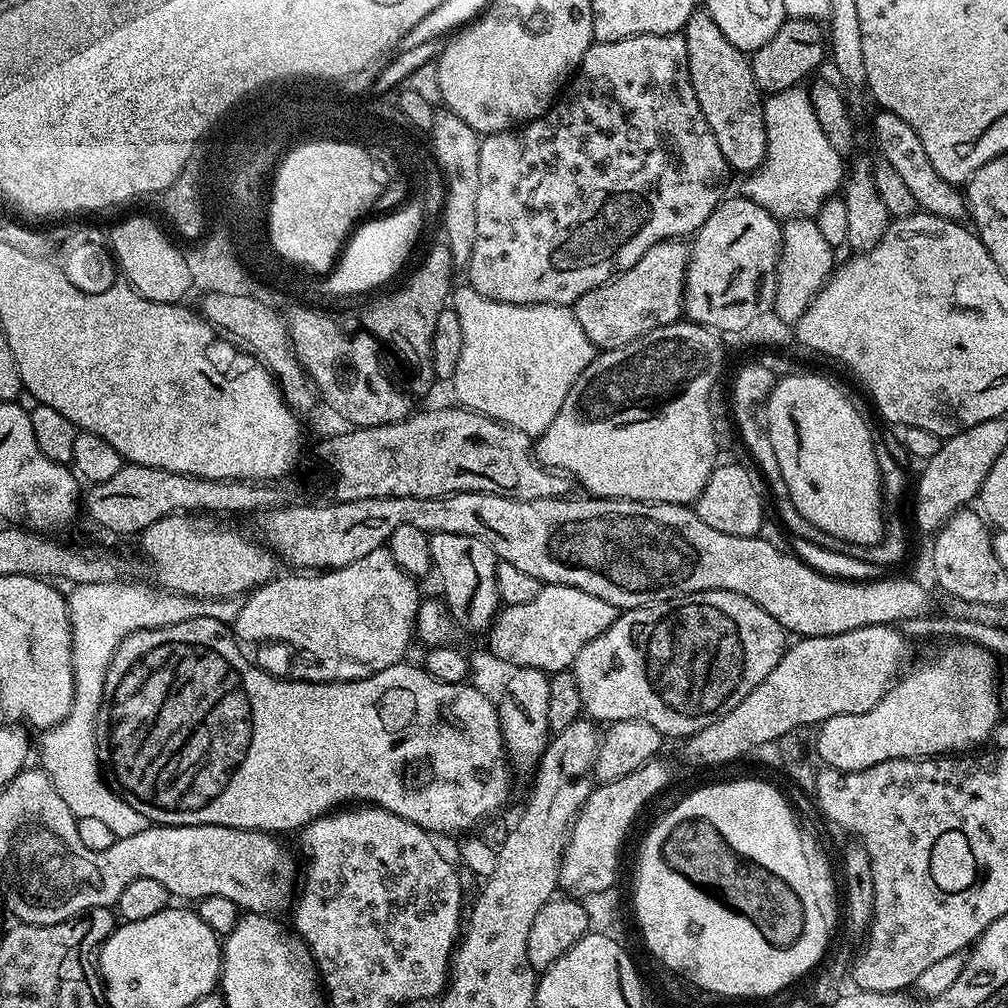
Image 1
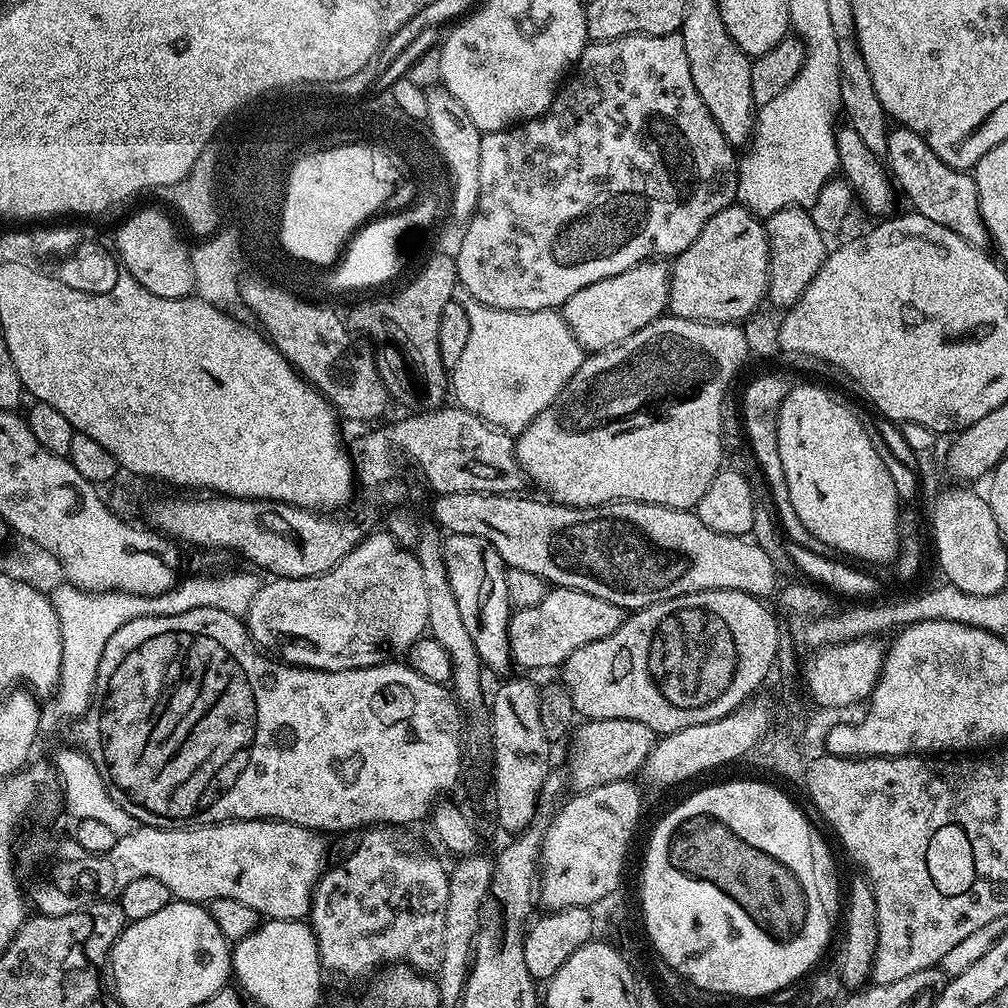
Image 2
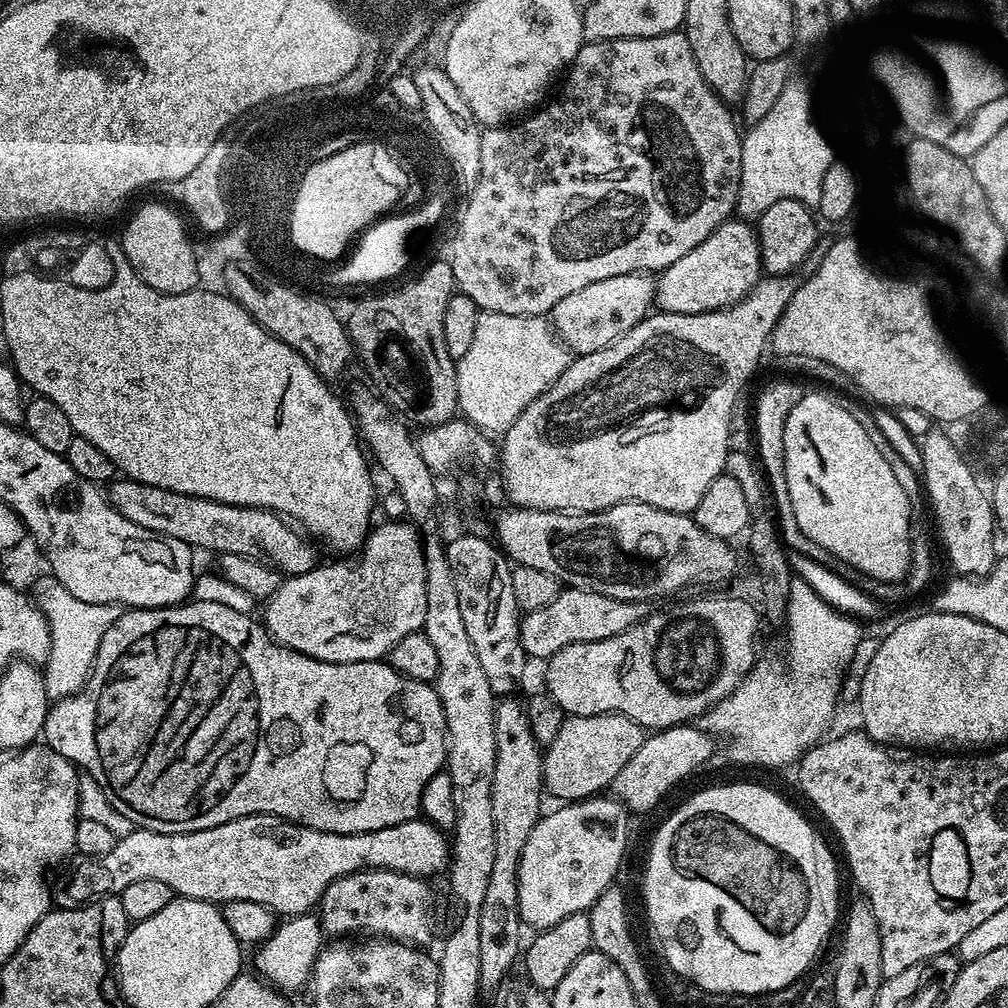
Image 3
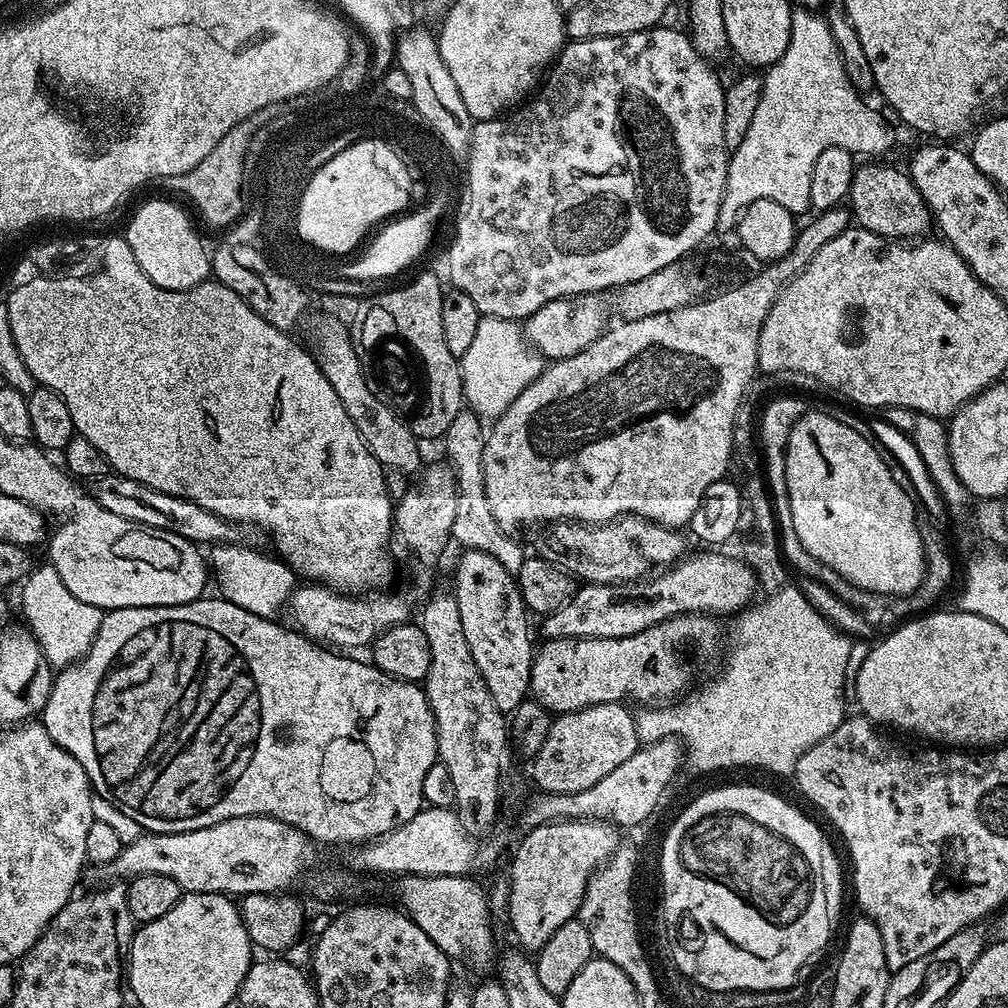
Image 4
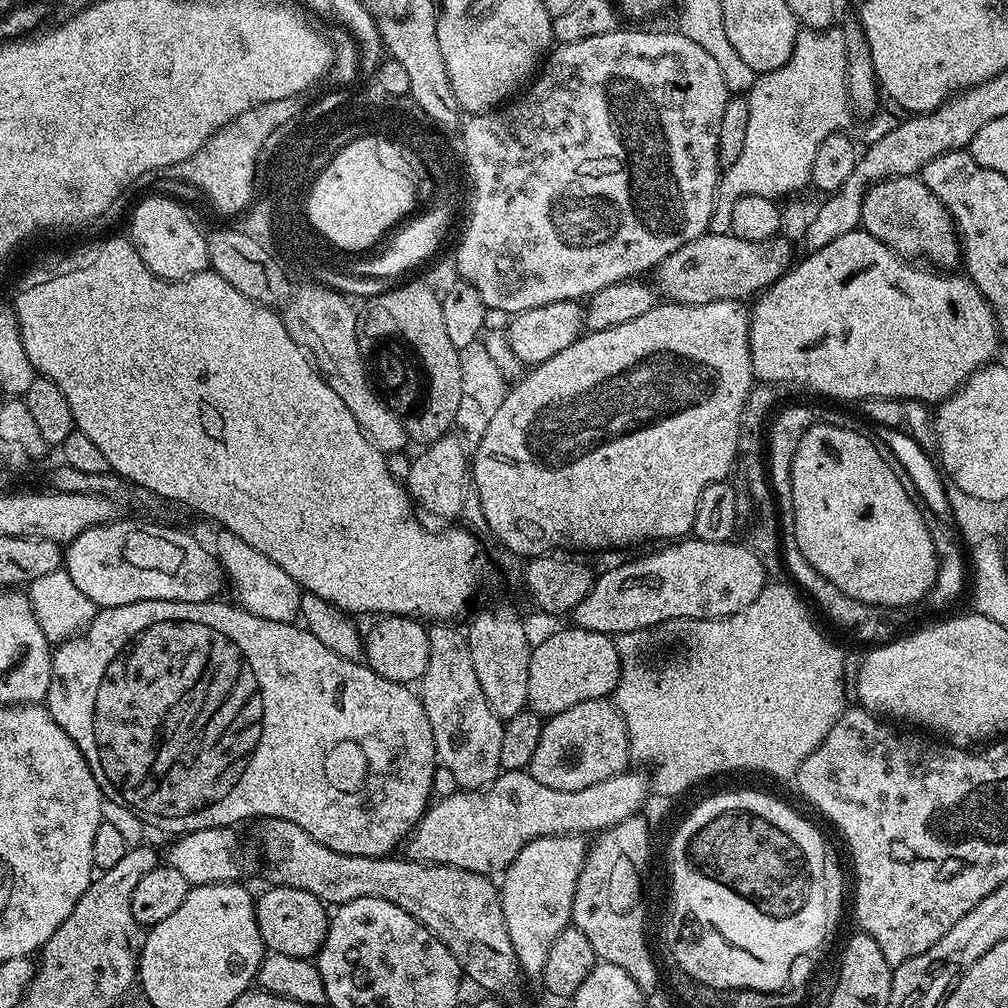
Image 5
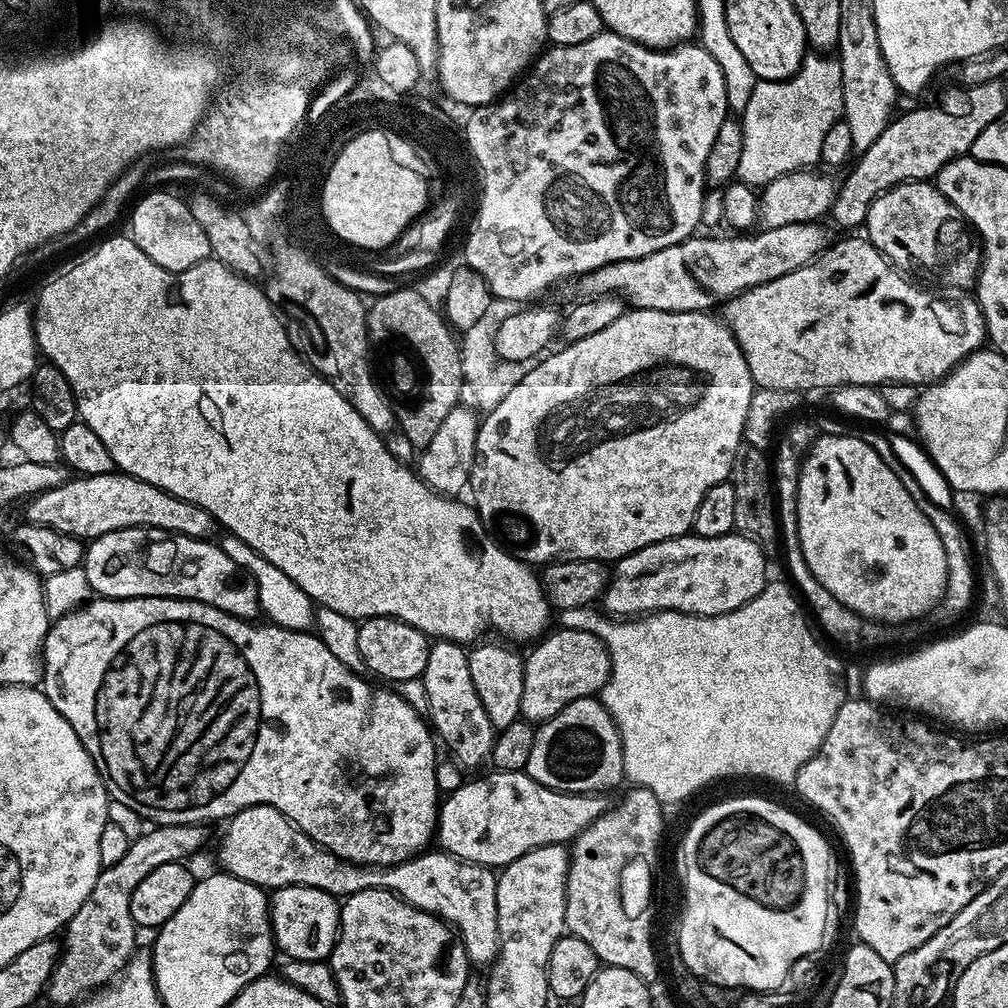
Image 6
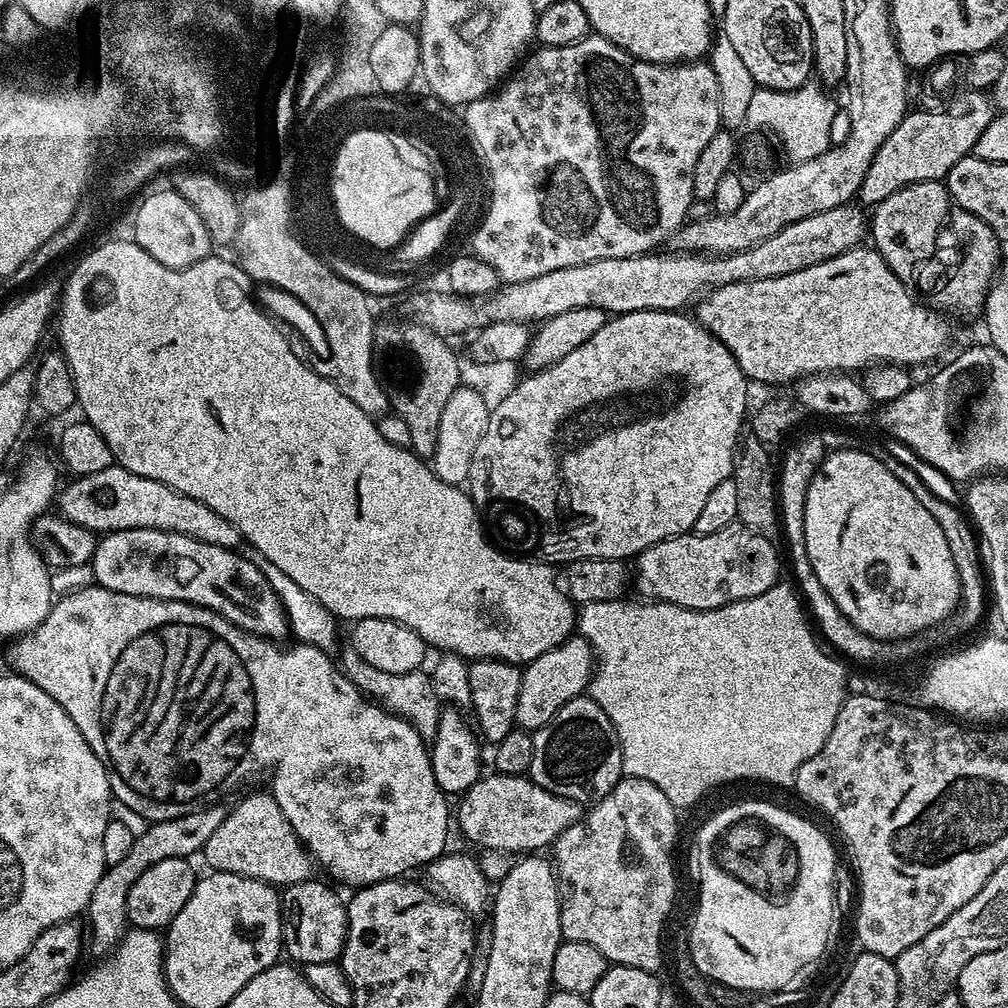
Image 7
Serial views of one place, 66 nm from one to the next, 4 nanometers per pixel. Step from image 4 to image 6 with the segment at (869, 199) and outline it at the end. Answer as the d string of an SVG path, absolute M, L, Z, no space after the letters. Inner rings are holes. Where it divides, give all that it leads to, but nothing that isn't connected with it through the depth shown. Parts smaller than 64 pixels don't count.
M908 180L904 184L894 186L890 190L886 190L878 198L874 198L874 202L870 206L868 216L864 219L863 227L868 228L866 232L866 238L870 243L878 249L879 252L885 256L889 264L893 268L900 269L901 272L907 274L909 277L915 278L920 282L927 282L929 285L941 284L944 288L968 288L971 289L976 283L976 276L980 272L980 245L978 243L978 237L975 232L968 226L968 221L965 220L963 214L958 210L958 206L954 206L947 200L947 198L936 189L935 183L926 180Z

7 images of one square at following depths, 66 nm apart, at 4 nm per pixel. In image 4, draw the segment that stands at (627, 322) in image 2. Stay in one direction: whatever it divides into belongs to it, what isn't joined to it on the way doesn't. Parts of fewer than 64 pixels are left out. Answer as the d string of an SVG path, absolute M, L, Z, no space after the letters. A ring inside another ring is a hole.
M598 292L581 296L563 296L554 302L546 302L534 314L523 321L524 335L528 343L544 357L545 361L565 360L590 346L609 327L608 304Z

